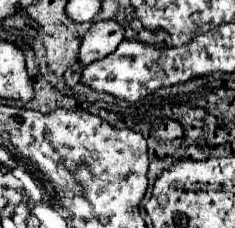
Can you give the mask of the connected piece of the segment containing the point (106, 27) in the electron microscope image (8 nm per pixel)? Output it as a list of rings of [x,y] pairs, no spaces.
[[[96,22],[82,36],[76,60],[82,66],[88,66],[112,54],[122,40],[124,40],[124,28],[118,22]]]

